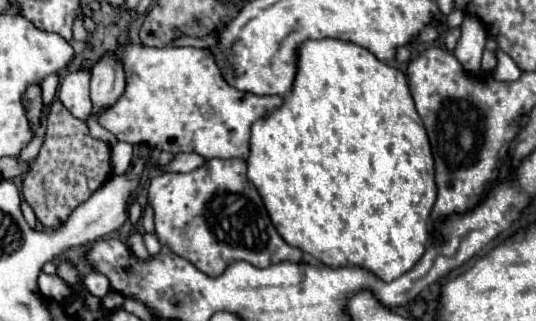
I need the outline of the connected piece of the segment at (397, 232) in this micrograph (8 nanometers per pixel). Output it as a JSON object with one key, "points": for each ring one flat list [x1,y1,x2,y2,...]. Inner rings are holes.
{"points":[[307,40,299,48,299,64,297,64,297,78,291,92,285,96,281,108,273,110,265,118,257,120,251,126,251,156,247,160,247,178,253,182,257,192,261,192,263,204,271,216,273,226,281,234,281,238,305,254,311,254,323,266,365,266,365,270,373,270,377,278,383,282,393,282,399,278,421,258,421,250,425,250,425,242,429,242,429,214,433,202,437,198,435,186,435,162,429,146,429,138,425,134,425,126,413,106,413,98,409,94,407,78,399,68,387,66,385,62,377,60,367,48,357,46,353,42,343,40]]}

